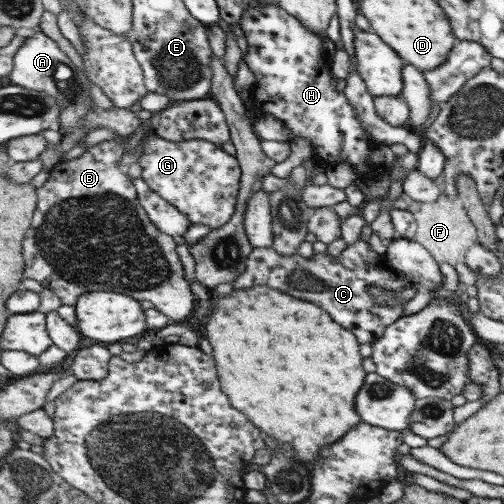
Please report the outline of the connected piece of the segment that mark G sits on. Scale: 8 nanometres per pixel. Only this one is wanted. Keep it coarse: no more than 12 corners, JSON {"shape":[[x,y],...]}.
{"shape":[[150,134],[137,162],[193,225],[233,218],[242,165],[214,141]]}

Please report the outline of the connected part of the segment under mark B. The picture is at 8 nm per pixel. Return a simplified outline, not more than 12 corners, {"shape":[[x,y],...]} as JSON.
{"shape":[[123,140],[58,160],[37,189],[25,277],[75,307],[197,297],[177,242],[117,165]]}

